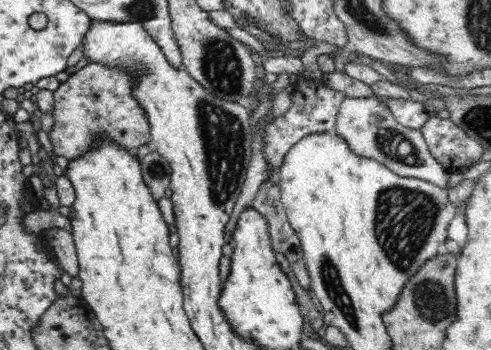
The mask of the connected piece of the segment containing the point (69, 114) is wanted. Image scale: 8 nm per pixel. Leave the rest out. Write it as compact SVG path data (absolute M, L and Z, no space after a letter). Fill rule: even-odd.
M89 63L81 70L71 74L66 82L54 92L55 127L50 141L56 155L68 160L83 155L89 149L97 132L105 132L115 142L122 143L126 149L136 151L143 143L150 143L150 126L144 110L131 93L131 80L125 72L109 68L99 63Z

